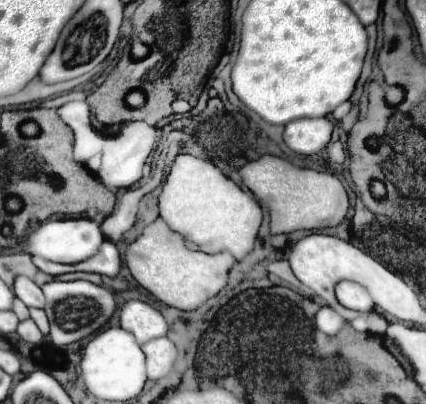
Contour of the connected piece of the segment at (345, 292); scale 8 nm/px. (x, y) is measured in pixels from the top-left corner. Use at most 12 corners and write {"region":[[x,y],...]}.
{"region":[[342,281],[336,299],[354,311],[372,311],[374,301],[358,283]]}

